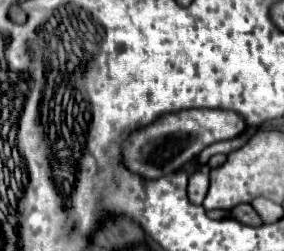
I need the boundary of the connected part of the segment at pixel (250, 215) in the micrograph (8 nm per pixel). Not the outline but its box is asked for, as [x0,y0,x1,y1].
[230,205,262,227]

